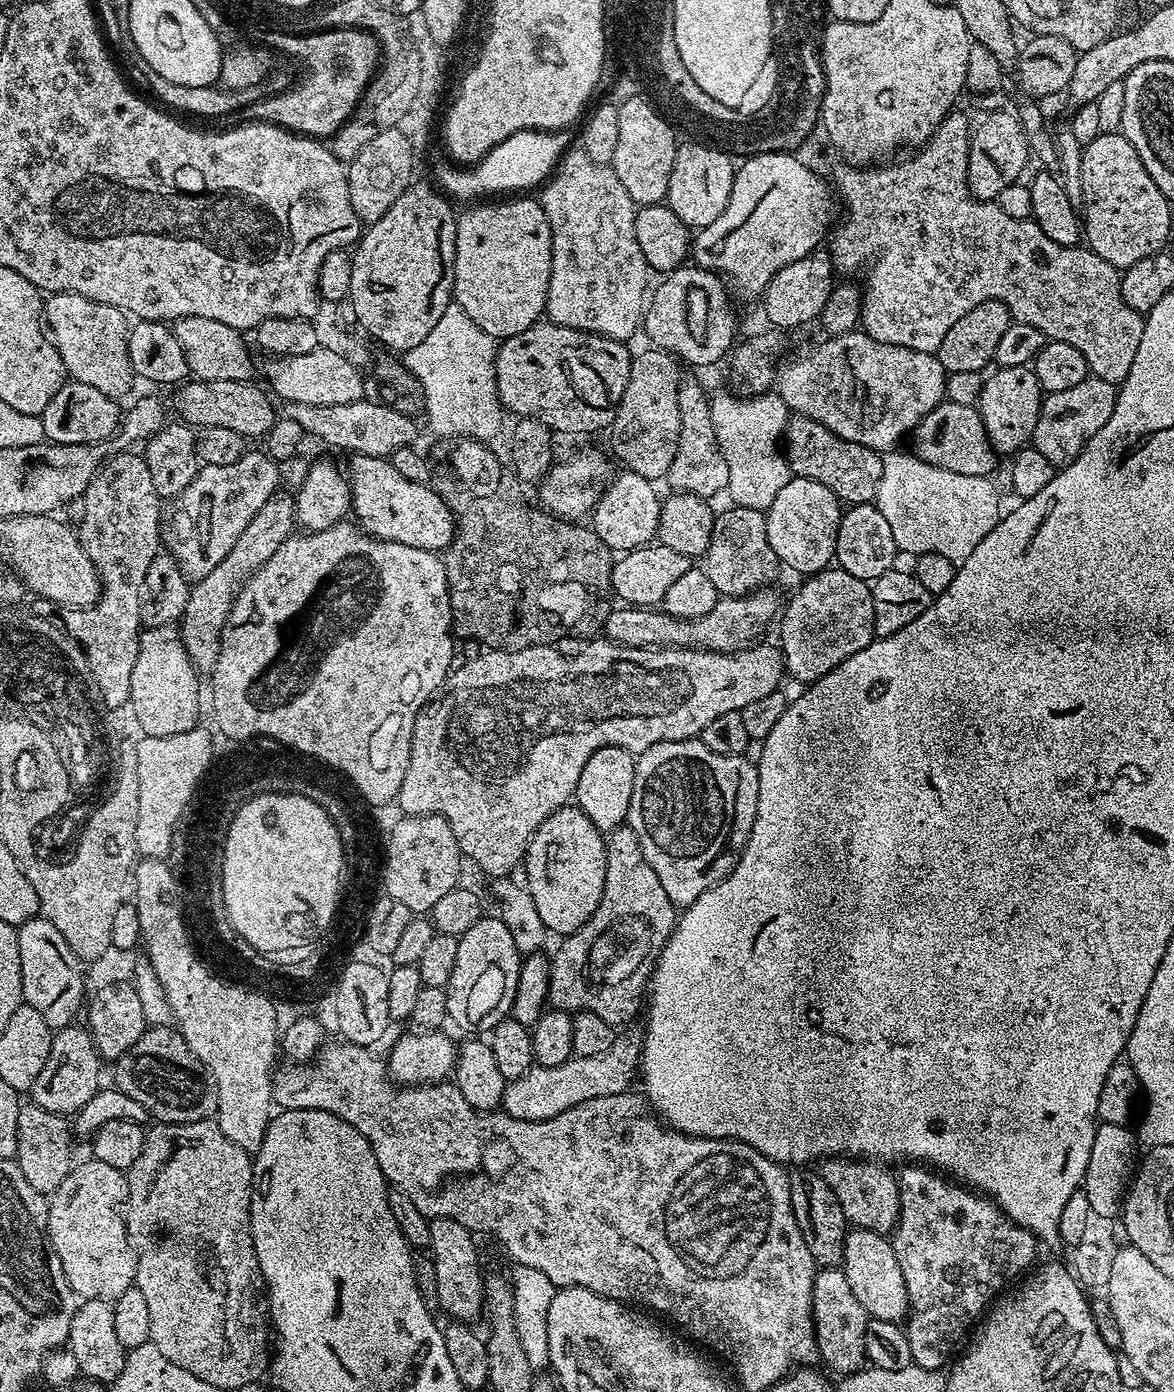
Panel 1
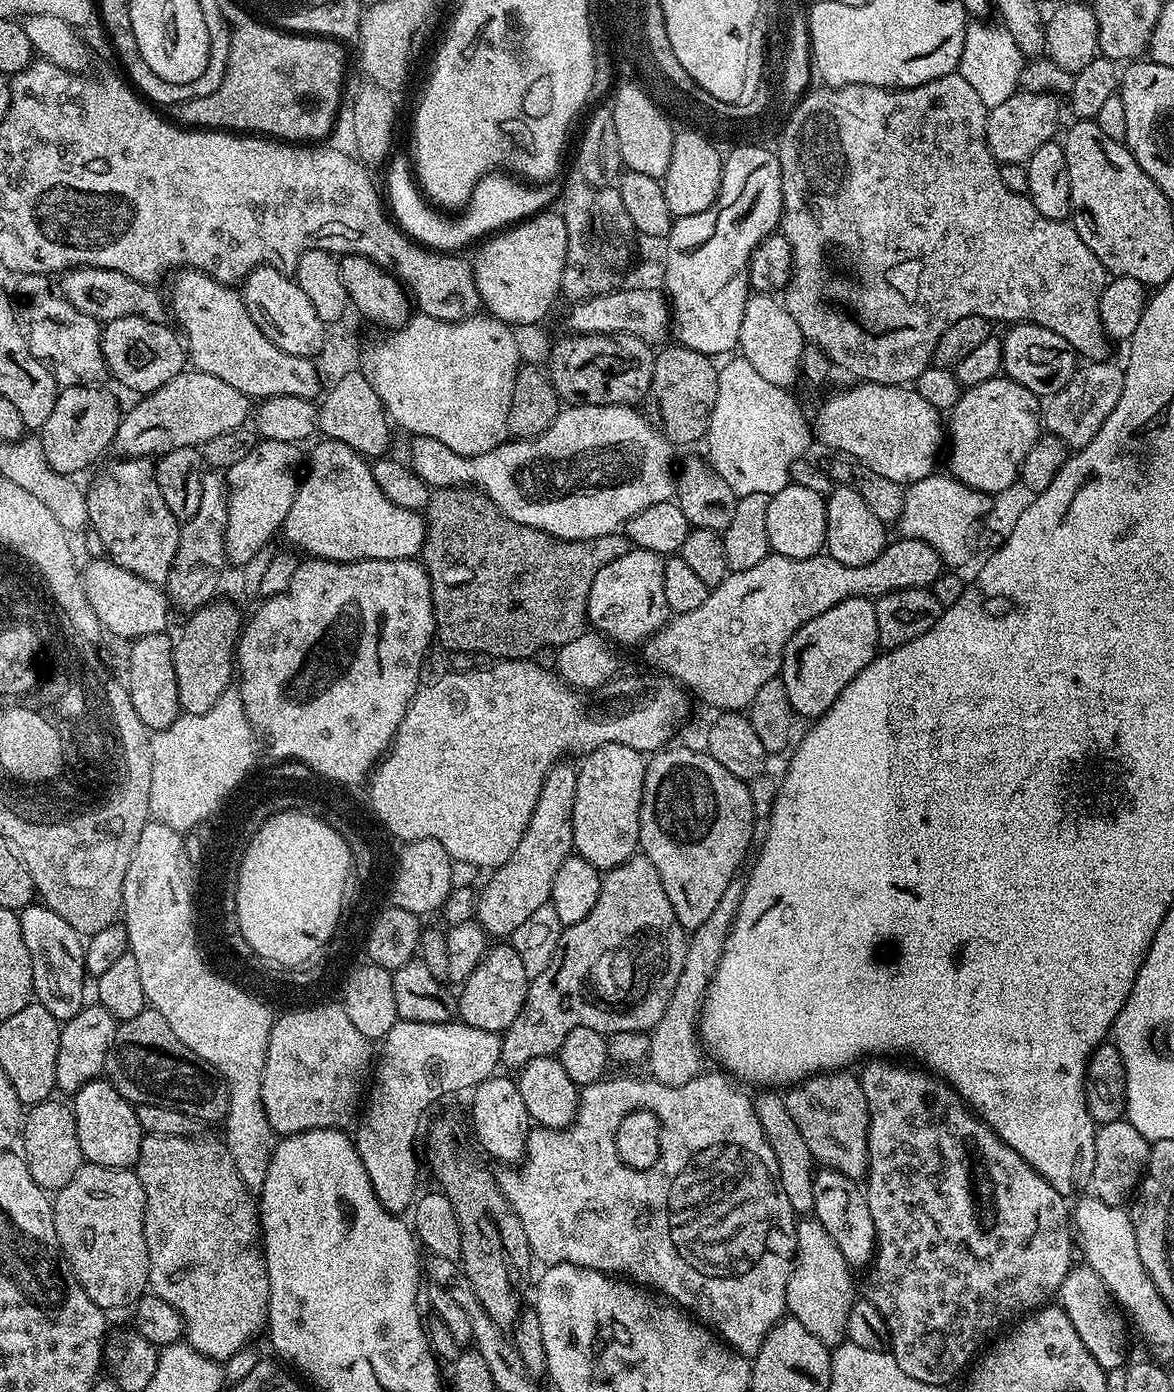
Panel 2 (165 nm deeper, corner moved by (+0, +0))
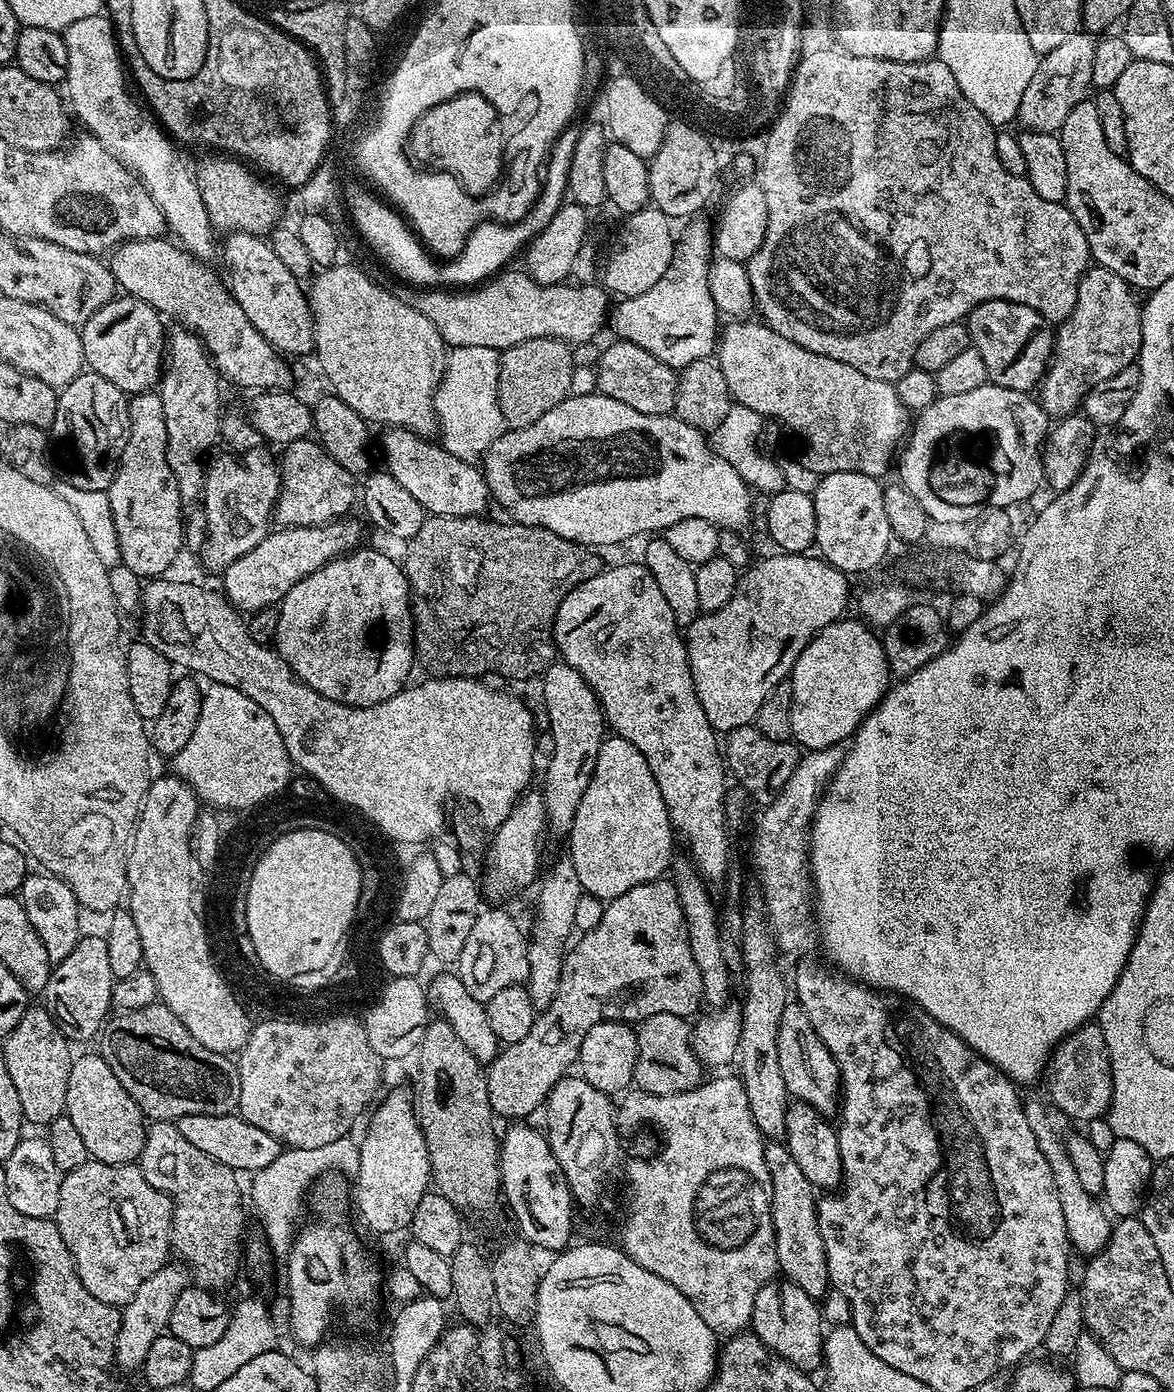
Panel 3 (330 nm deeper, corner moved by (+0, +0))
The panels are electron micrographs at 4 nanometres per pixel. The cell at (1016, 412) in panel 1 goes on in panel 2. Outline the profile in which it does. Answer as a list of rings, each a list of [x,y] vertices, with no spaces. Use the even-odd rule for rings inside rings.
[[[1001,374],[973,388],[963,389],[960,401],[952,408],[950,419],[946,424],[946,436],[950,441],[946,460],[948,456],[951,475],[976,491],[995,494],[1018,480],[1021,462],[1030,446],[1034,446],[1036,439],[1042,435],[1042,400],[1026,390],[1026,386]]]

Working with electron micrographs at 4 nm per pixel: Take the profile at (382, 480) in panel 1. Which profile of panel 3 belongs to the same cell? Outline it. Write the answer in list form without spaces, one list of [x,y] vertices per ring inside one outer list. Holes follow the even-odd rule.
[[[339,518],[313,528],[280,526],[269,531],[268,536],[262,538],[258,546],[254,546],[254,550],[242,554],[242,558],[230,562],[230,566],[224,569],[223,595],[228,597],[230,604],[244,614],[261,612],[263,608],[279,605],[290,590],[290,586],[302,582],[302,578],[314,574],[336,557],[361,547],[360,524],[350,519],[352,518]]]

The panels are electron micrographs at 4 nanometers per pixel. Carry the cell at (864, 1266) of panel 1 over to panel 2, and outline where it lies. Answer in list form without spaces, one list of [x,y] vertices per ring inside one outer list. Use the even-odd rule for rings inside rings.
[[[821,1167],[814,1175],[812,1212],[815,1219],[820,1220],[822,1226],[826,1226],[826,1234],[834,1238],[834,1246],[842,1250],[842,1258],[846,1258],[848,1265],[860,1270],[871,1261],[876,1251],[874,1218],[870,1218],[870,1206],[864,1197],[863,1187],[857,1181],[833,1168]]]

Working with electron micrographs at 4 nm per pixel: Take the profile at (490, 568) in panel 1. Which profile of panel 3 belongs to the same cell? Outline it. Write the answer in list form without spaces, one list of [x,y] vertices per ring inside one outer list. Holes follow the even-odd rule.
[[[483,515],[478,516],[428,516],[424,521],[422,530],[418,530],[418,534],[414,534],[414,538],[407,541],[406,547],[408,548],[404,552],[404,560],[402,559],[402,567],[404,569],[404,577],[408,579],[408,587],[410,589],[410,599],[412,601],[412,627],[414,629],[414,656],[424,668],[429,668],[431,675],[436,678],[443,678],[446,676],[466,676],[469,678],[483,677],[483,672],[497,672],[500,676],[505,676],[508,680],[528,680],[531,676],[536,678],[543,677],[546,669],[557,659],[558,653],[556,651],[556,640],[552,636],[552,627],[556,621],[556,615],[558,614],[558,606],[562,606],[562,598],[566,598],[566,594],[570,594],[570,590],[574,590],[574,586],[578,586],[582,582],[586,582],[590,578],[594,578],[602,570],[602,563],[600,564],[599,551],[593,550],[587,544],[576,544],[572,540],[562,538],[558,534],[554,534],[550,530],[545,528],[539,528],[538,526],[526,526],[525,524],[518,524],[515,522],[507,522],[508,524],[499,524],[496,520],[484,520]]]

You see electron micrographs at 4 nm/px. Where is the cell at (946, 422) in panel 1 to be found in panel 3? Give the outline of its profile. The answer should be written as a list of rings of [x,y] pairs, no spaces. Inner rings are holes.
[[[736,318],[725,324],[728,325],[725,328],[723,325],[719,333],[714,359],[722,370],[722,378],[726,378],[726,386],[735,403],[754,410],[769,421],[785,424],[789,434],[796,439],[796,452],[806,471],[820,476],[857,472],[883,477],[910,428],[910,413],[902,406],[895,383],[866,378],[862,370],[854,370],[854,366],[838,362],[838,358],[814,354],[814,350],[806,350],[798,346],[798,342],[790,342],[790,338],[782,338],[782,334],[759,319]]]

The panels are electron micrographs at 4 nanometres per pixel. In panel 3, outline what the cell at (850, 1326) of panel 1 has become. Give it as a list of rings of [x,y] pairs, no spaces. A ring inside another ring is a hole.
[[[768,1142],[764,1145],[766,1170],[772,1179],[772,1221],[776,1239],[776,1263],[785,1272],[787,1283],[802,1286],[806,1294],[817,1298],[829,1291],[826,1250],[822,1246],[822,1234],[818,1230],[817,1193],[812,1183],[802,1174],[798,1162],[790,1154],[787,1144]]]

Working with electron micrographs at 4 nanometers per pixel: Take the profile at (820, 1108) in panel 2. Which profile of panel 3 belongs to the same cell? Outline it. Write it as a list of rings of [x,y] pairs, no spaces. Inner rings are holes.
[[[790,1002],[786,1010],[782,1010],[782,1022],[778,1026],[778,1067],[782,1070],[782,1078],[786,1078],[786,1090],[793,1101],[801,1100],[817,1108],[826,1118],[837,1115],[842,1099],[840,1087],[840,1067],[826,1050],[822,1038],[810,1026],[810,1018],[806,1018],[806,1010],[799,1002]]]

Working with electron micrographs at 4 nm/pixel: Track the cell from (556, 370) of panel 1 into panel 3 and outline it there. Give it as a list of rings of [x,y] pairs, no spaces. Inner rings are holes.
[[[613,339],[612,345],[600,356],[600,366],[596,371],[596,387],[599,395],[609,396],[618,402],[626,402],[638,414],[647,416],[671,416],[676,410],[678,398],[678,382],[680,381],[677,369],[666,366],[650,350],[642,350],[629,340]]]

